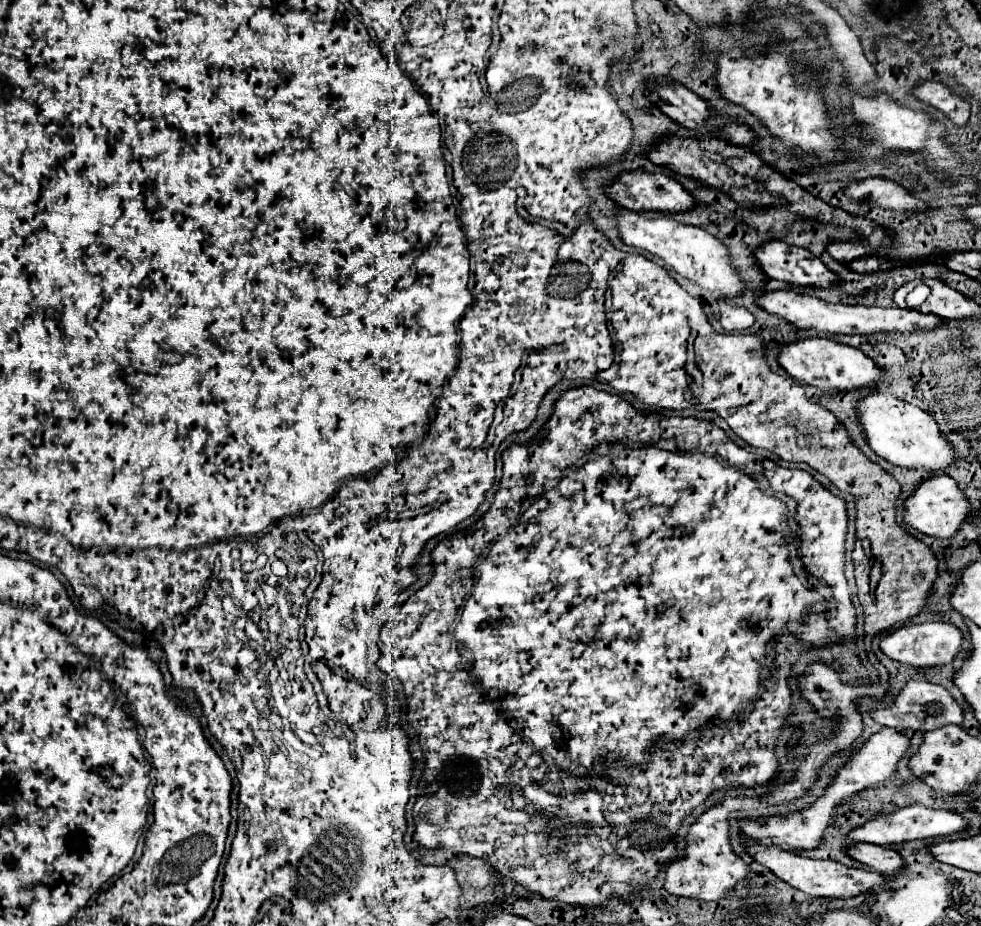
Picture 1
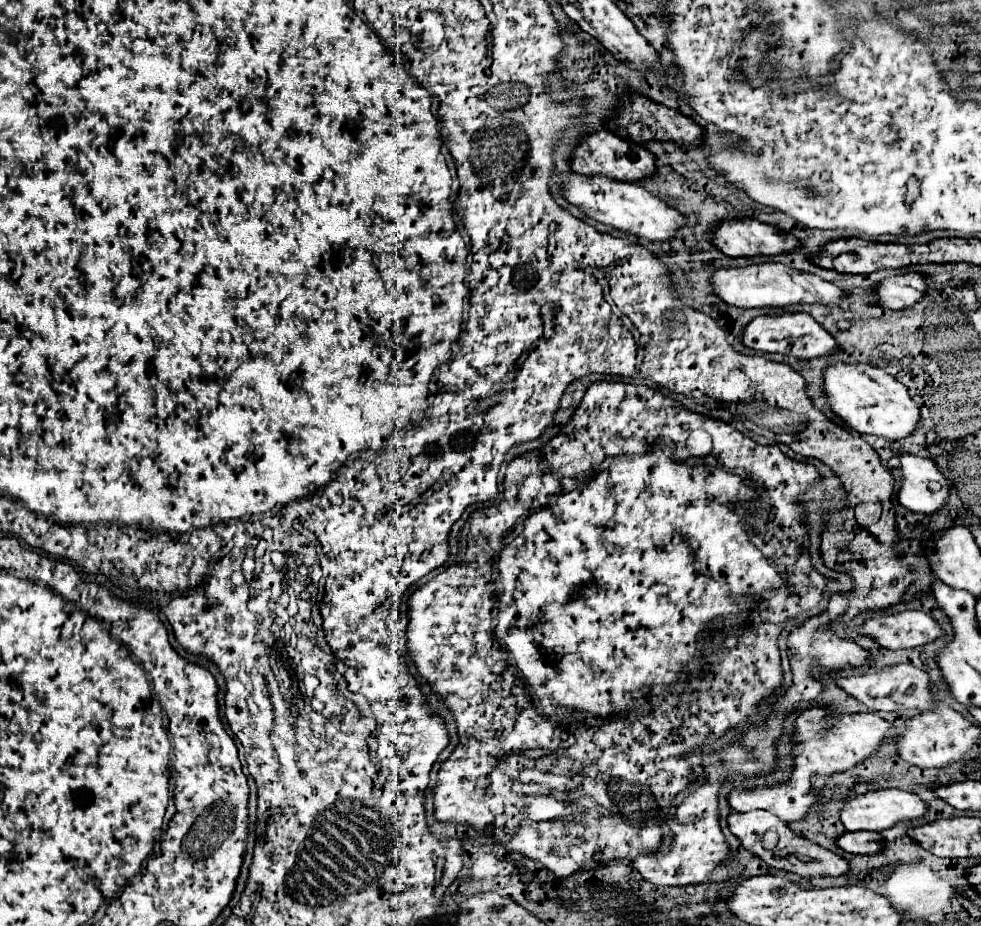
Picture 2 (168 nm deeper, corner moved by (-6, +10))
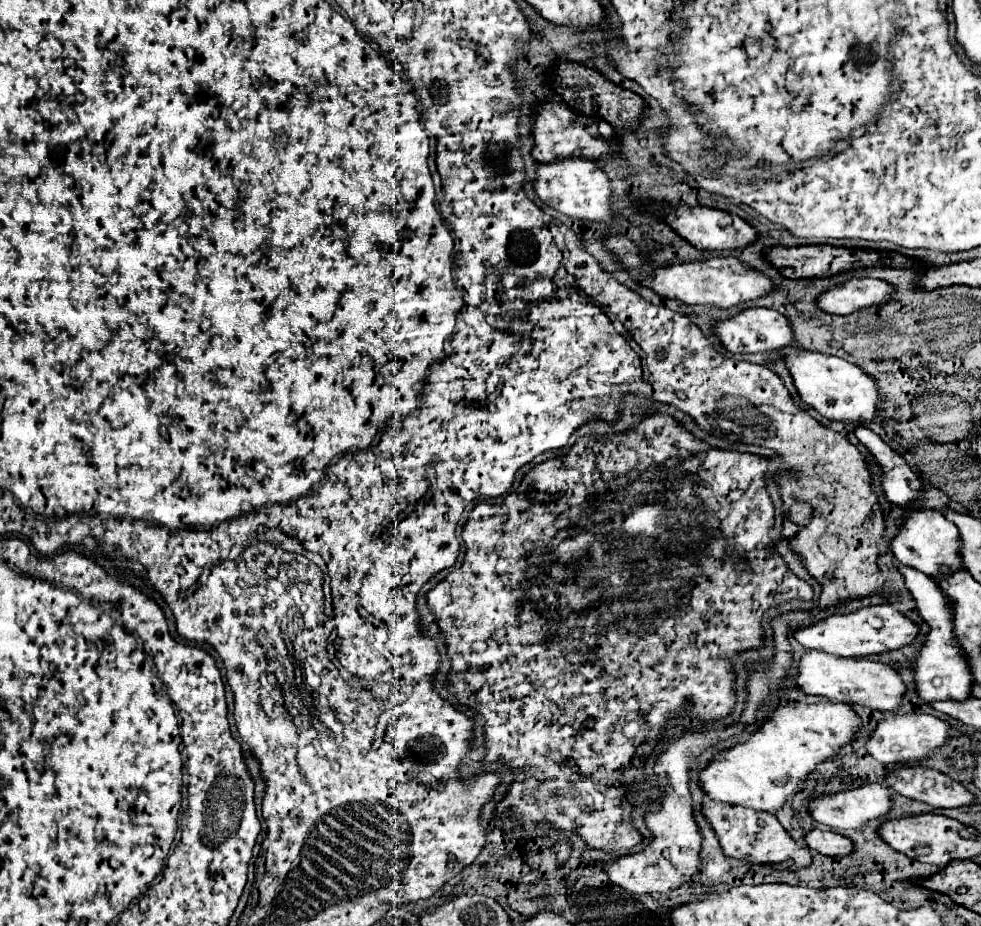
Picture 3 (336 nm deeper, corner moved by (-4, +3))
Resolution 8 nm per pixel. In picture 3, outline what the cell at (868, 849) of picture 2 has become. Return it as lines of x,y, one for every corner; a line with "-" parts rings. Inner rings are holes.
810,830
804,840
810,850
824,856
848,856
848,852
852,852
852,842
830,830

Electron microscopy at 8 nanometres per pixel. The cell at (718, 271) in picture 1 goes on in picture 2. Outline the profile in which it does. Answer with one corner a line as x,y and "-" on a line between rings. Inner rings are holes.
572,173
564,185
564,197
580,207
588,217
610,225
626,235
650,241
674,241
674,235
686,227
686,215
666,205
662,199
650,195
638,183
618,183
610,177
582,177

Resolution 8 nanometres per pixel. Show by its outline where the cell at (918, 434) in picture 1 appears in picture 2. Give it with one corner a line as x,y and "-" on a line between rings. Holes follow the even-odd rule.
836,363
824,371
824,391
830,397
832,411
840,415
858,433
884,437
888,441
904,441
914,435
916,425
922,423
920,407
910,397
904,383
886,371
866,363

